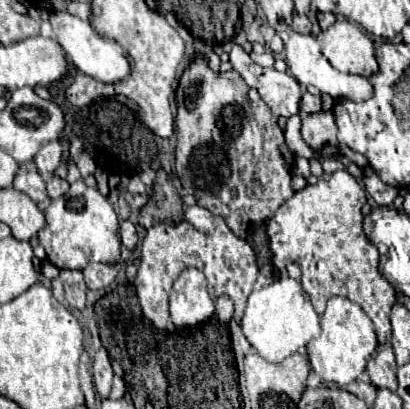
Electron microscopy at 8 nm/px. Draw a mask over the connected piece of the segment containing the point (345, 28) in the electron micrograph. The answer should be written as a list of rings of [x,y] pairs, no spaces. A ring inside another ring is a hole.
[[[336,21],[324,31],[322,53],[342,73],[372,77],[378,71],[372,41],[350,21]]]

